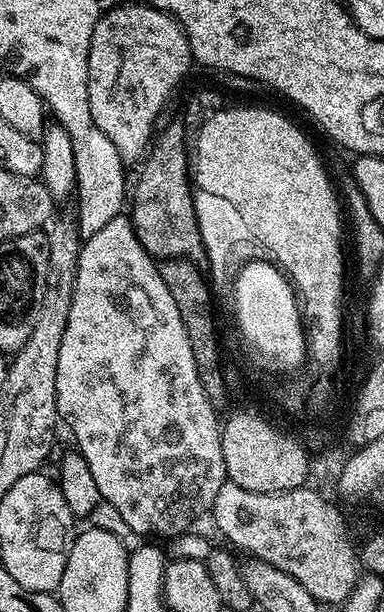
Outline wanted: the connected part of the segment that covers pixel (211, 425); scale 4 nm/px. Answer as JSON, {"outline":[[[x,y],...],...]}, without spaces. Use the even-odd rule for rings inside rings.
{"outline":[[[119,216],[112,219],[112,224],[104,224],[104,228],[100,228],[100,232],[96,232],[96,236],[85,239],[82,242],[82,251],[80,252],[80,260],[76,268],[76,288],[72,292],[72,309],[68,312],[68,324],[64,328],[64,340],[60,342],[60,360],[56,360],[56,404],[58,405],[59,419],[70,429],[70,434],[74,437],[73,445],[79,454],[84,456],[84,460],[88,460],[88,469],[92,471],[92,477],[96,480],[96,488],[100,488],[100,496],[104,502],[112,504],[112,508],[116,508],[116,512],[120,512],[120,517],[128,524],[128,528],[132,528],[132,532],[136,532],[140,536],[146,534],[159,534],[163,540],[169,540],[176,534],[187,533],[191,529],[190,526],[197,520],[201,514],[209,515],[214,509],[214,501],[216,495],[220,493],[222,485],[228,481],[226,469],[224,468],[224,452],[222,451],[222,428],[220,425],[219,411],[208,400],[208,396],[204,396],[204,384],[200,384],[200,372],[196,372],[196,356],[192,356],[192,344],[188,344],[188,332],[184,328],[184,320],[180,320],[180,308],[176,308],[176,300],[172,300],[172,292],[168,292],[168,284],[164,284],[164,280],[158,271],[159,263],[150,257],[150,253],[140,244],[140,240],[134,231],[134,225],[130,223],[129,217]]]}

